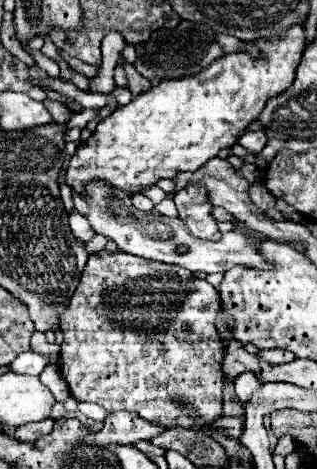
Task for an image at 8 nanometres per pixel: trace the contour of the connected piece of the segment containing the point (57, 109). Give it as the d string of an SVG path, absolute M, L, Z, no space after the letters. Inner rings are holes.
M45 100L45 108L49 110L49 114L53 116L53 122L57 122L57 124L65 124L69 118L71 118L71 114L73 114L73 110L71 108L67 108L65 104L61 104L61 102L55 102L55 100Z

